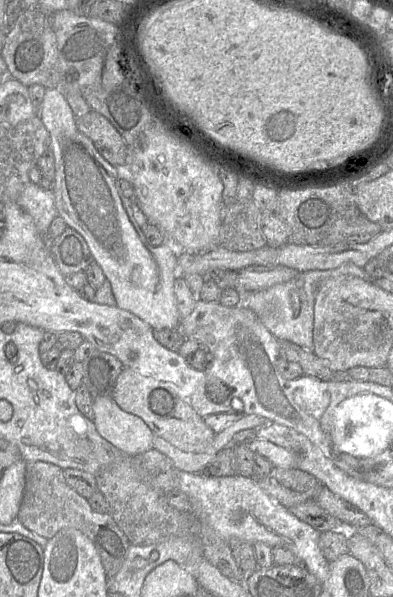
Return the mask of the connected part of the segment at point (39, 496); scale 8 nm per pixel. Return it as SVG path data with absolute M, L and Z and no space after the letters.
M43 461L26 462L24 495L17 518L25 528L46 539L63 529L81 531L98 551L107 578L119 572L130 546L128 538L109 513L95 512L87 499L66 484L63 469Z

